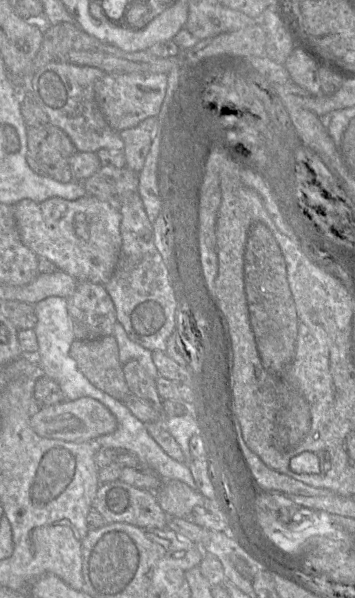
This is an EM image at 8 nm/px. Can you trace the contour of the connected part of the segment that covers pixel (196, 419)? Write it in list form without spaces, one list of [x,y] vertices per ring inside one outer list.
[[[183,402],[183,405],[185,414],[182,416],[166,416],[160,422],[178,443],[185,457],[185,463],[187,463],[192,460],[189,449],[190,438],[201,433],[205,439],[206,437],[201,425],[201,416],[197,412],[195,405],[186,402]]]

